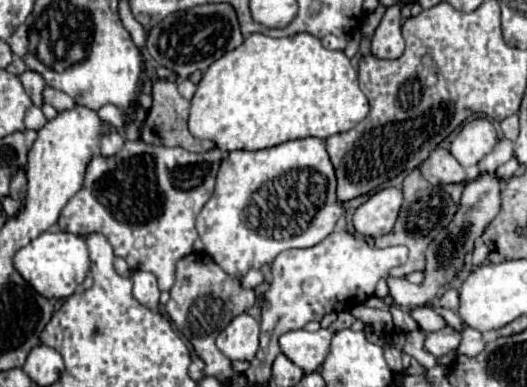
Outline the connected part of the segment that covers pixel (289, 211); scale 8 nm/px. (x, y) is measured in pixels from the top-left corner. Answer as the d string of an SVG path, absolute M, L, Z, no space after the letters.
M302 138L256 152L236 150L222 158L214 194L198 214L196 230L204 242L206 254L210 254L222 270L244 276L250 268L272 264L284 250L316 246L334 230L342 214L344 208L336 198L336 176L324 142L320 138Z

